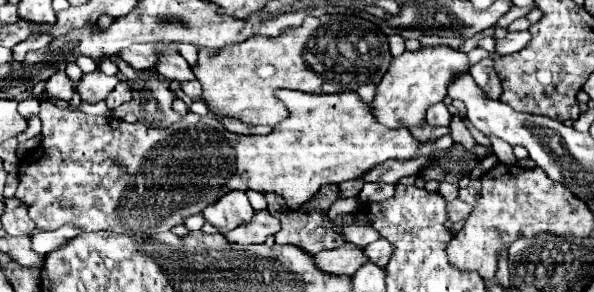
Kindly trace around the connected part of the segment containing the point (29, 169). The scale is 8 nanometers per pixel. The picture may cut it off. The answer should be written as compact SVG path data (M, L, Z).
M278 89L275 96L280 98L286 108L290 110L288 120L280 122L268 136L242 136L242 134L234 134L224 130L224 126L216 120L216 118L200 118L198 120L198 130L196 128L148 128L140 122L136 124L128 124L120 118L114 116L88 116L84 112L70 112L70 110L62 110L58 108L54 102L44 102L40 100L40 120L42 120L42 142L38 146L38 152L28 152L28 156L24 156L20 160L18 166L18 178L20 178L20 186L16 190L16 196L28 204L30 208L30 216L36 222L38 228L44 230L56 230L68 222L80 226L86 232L94 232L94 230L110 230L116 234L132 234L132 232L140 232L140 234L156 234L160 230L170 230L176 224L182 224L182 220L194 212L202 212L208 204L216 202L220 196L224 196L228 190L256 190L256 192L276 192L280 196L286 198L288 208L298 210L304 202L310 200L310 196L314 196L318 192L320 186L324 184L340 184L346 180L354 180L358 176L362 176L364 172L368 172L370 168L386 162L386 160L412 160L418 156L418 148L420 142L412 138L408 128L386 128L384 124L380 124L374 116L374 110L368 102L364 102L358 92L338 92L338 94L306 94L306 92Z

